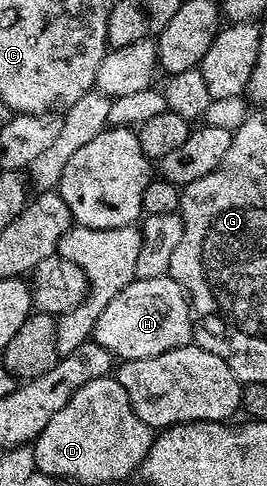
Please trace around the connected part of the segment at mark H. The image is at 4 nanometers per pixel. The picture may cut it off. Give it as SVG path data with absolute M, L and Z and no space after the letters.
M168 275L131 281L124 291L120 291L120 295L110 300L104 311L100 311L92 340L107 349L119 362L148 359L168 351L168 347L174 349L174 331L170 331L170 287L173 282Z

